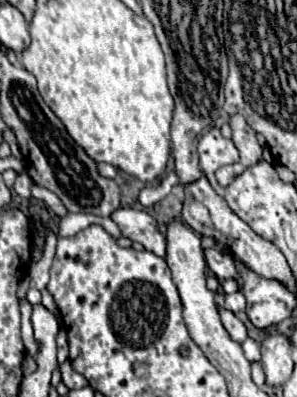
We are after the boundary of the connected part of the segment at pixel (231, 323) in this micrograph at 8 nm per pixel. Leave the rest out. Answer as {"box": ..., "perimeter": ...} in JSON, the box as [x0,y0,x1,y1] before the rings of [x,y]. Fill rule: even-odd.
{"box":[218,306,246,344],"perimeter":[[[218,306],[218,312],[220,312],[222,324],[224,324],[224,328],[228,330],[228,334],[232,336],[232,340],[236,340],[236,342],[242,344],[242,342],[246,340],[246,326],[244,326],[244,324],[242,324],[230,310]]]}

